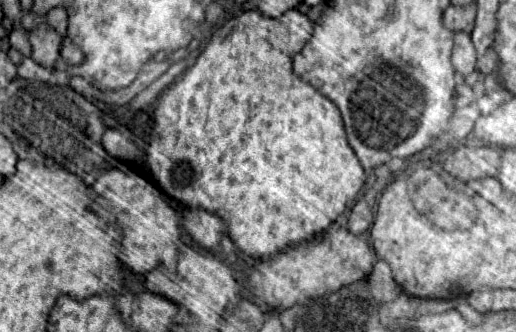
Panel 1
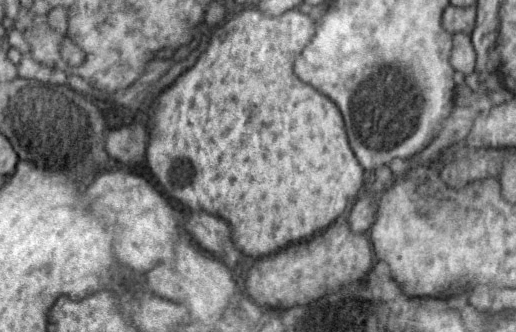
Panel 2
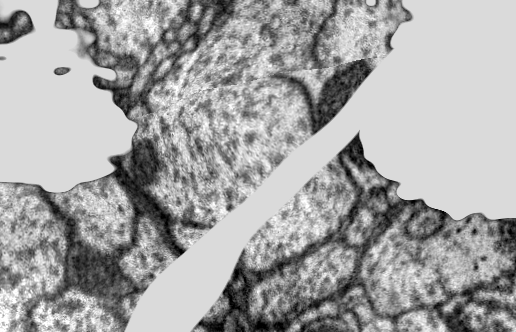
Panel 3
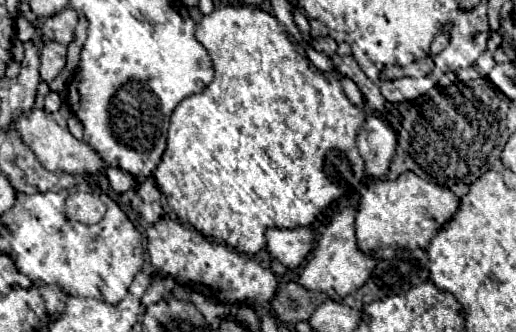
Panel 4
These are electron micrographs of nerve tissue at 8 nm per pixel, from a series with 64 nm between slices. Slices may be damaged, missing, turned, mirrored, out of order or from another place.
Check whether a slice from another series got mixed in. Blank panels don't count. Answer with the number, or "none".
none

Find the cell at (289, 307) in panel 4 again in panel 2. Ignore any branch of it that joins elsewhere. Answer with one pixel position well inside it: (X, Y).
(241, 316)

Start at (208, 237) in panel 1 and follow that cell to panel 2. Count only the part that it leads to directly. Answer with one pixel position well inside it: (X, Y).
(210, 231)

